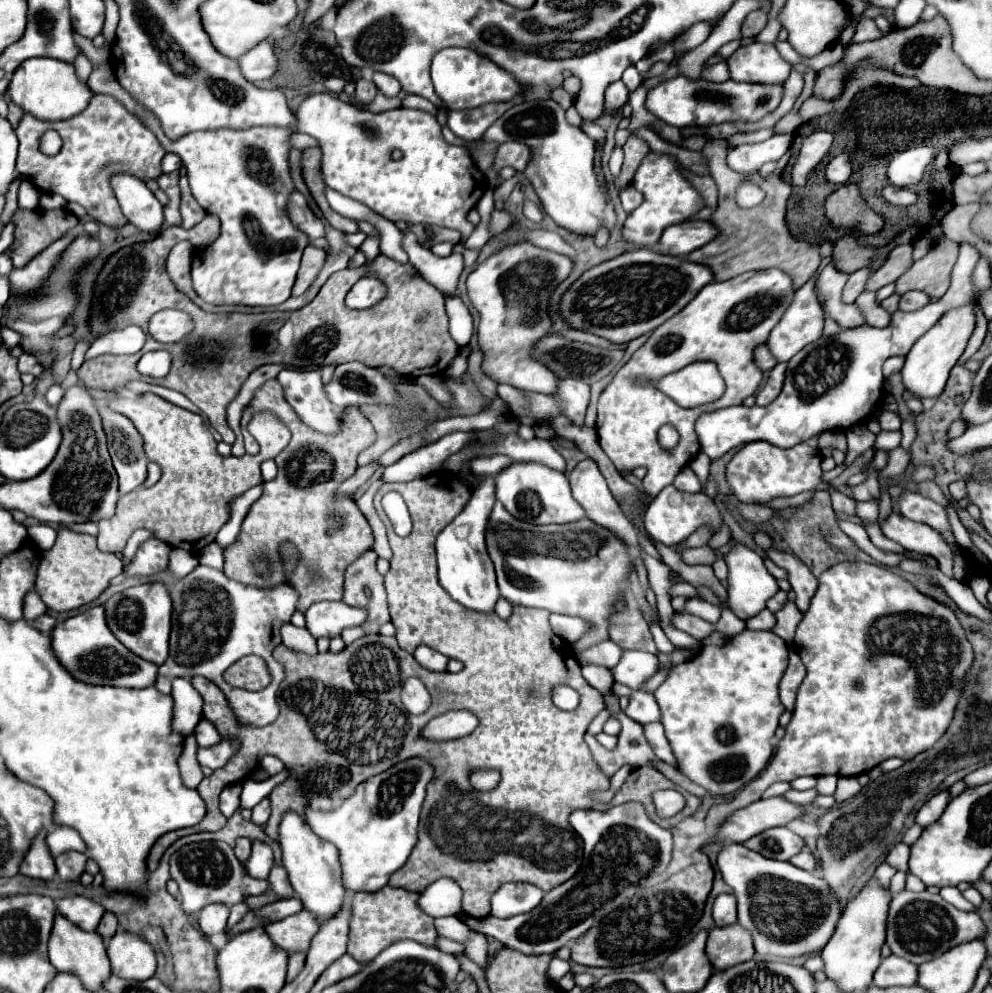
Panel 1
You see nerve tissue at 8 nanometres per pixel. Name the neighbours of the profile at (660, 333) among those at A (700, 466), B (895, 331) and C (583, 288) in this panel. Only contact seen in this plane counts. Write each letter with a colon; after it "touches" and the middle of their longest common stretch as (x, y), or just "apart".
A: touches (694, 457)
B: touches (709, 412)
C: touches (679, 310)

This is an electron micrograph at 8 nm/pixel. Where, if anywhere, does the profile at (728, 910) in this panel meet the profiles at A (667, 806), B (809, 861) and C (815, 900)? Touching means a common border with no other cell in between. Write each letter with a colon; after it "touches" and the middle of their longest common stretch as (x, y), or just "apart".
A: apart
B: apart
C: touches (736, 905)

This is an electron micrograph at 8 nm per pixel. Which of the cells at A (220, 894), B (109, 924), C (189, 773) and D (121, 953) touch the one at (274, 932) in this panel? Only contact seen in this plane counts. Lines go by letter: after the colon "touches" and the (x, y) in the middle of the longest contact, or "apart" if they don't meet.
A: apart
B: apart
C: apart
D: apart

